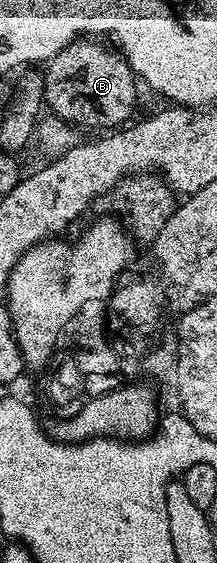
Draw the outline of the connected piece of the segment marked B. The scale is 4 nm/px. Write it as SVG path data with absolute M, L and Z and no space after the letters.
M97 38L75 40L44 65L43 73L44 103L56 119L78 129L105 128L101 130L117 130L134 119L139 84L116 47Z

